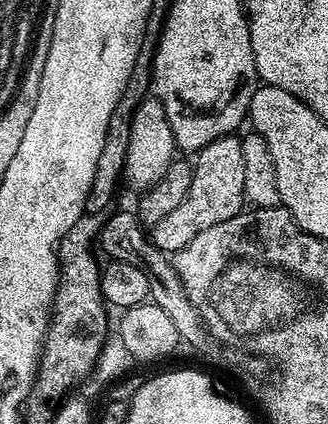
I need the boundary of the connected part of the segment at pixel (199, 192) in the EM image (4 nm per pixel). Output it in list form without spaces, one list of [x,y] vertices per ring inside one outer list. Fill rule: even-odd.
[[[226,134],[223,138],[212,140],[204,149],[197,151],[192,165],[192,184],[188,188],[188,196],[180,200],[180,204],[164,220],[152,227],[152,241],[157,250],[173,252],[183,250],[204,228],[212,228],[212,224],[220,224],[232,216],[241,214],[244,209],[244,152],[242,139],[234,134]]]

